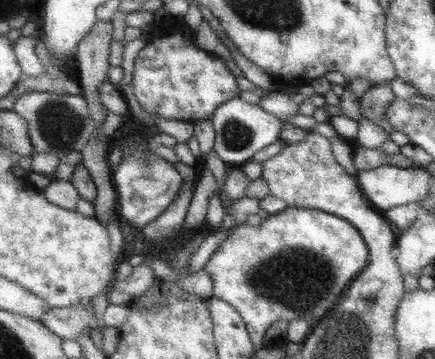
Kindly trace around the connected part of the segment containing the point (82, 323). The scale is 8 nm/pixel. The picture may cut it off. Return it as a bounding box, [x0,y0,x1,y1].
[38,301,95,341]

